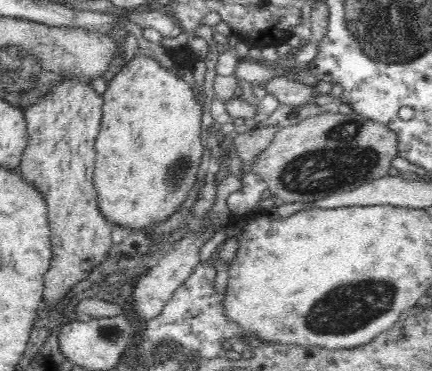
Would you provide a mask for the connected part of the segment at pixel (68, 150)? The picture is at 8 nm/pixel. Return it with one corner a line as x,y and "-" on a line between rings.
66,77
56,83
36,104
24,111
27,123
28,144
24,149
21,163
18,166
22,179
32,183
34,188
42,192
48,216
50,216
50,242
52,242
52,266
46,272
46,288
44,288
44,300
52,308
62,300
62,296
74,286
74,282
88,278
88,274
94,270
108,256
108,250
112,246
112,224
108,224
102,218
102,212
98,208
96,190
94,190
94,142
98,136
100,122
102,122
103,98
90,83
78,77

